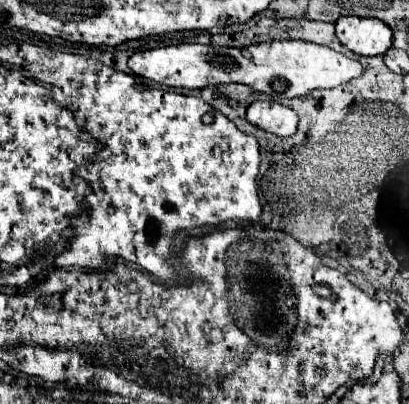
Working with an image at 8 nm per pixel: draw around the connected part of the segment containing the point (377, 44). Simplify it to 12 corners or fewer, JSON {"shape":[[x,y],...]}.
{"shape":[[341,16],[337,38],[353,54],[379,56],[393,32],[377,18]]}

